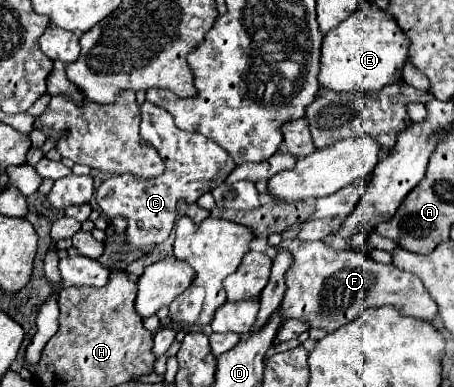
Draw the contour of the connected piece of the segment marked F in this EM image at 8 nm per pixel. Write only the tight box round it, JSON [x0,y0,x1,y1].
[277,239,437,333]

